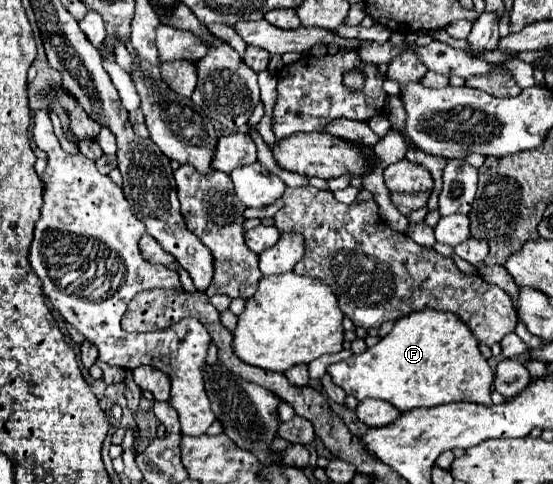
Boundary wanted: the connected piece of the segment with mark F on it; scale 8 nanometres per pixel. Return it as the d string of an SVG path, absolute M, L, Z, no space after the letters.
M421 309L397 319L391 333L379 339L377 345L367 347L365 353L329 365L327 373L331 373L333 383L347 395L355 395L359 401L369 397L383 399L399 411L435 407L453 401L493 405L493 371L481 355L473 333L449 311Z

